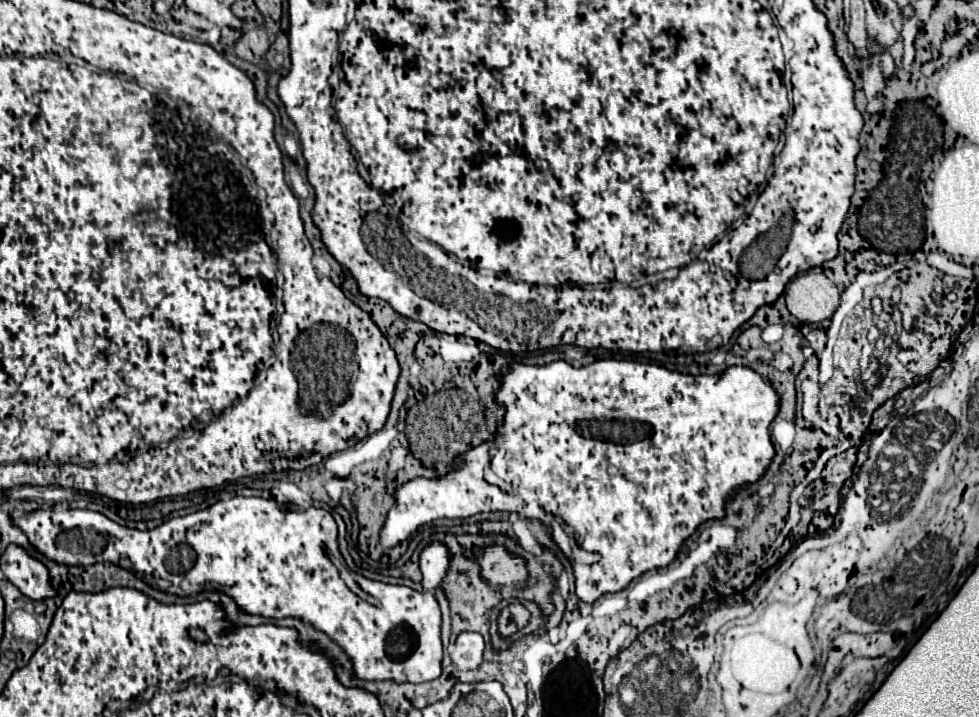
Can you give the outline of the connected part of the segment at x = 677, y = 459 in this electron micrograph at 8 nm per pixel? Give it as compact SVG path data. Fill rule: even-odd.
M616 359L596 361L582 369L574 369L566 361L554 361L554 363L548 363L542 367L512 363L510 371L502 377L498 401L506 407L506 423L502 425L502 435L498 435L498 439L494 439L492 443L484 443L484 445L476 447L474 451L468 451L462 467L442 479L430 481L424 477L416 477L396 489L396 505L388 511L386 523L380 533L380 543L384 547L398 545L420 525L430 523L440 517L450 517L450 519L470 517L470 515L482 513L482 511L510 511L520 517L534 517L552 527L552 539L558 543L558 547L562 543L564 553L568 553L570 547L572 549L578 547L578 549L594 555L594 561L586 563L586 565L582 563L582 557L578 553L570 555L574 573L576 573L576 593L582 601L592 603L598 597L602 597L604 593L616 593L616 591L624 589L634 577L642 575L644 571L656 569L656 567L666 567L668 563L672 563L672 559L678 553L680 543L688 535L692 535L702 521L724 517L726 497L730 493L738 491L738 487L742 487L744 483L758 481L774 455L774 447L772 447L770 435L768 435L768 425L774 419L774 415L778 413L778 395L768 381L764 381L758 373L754 373L748 367L728 367L724 373L718 373L718 375L692 377L692 375L680 375L676 371L668 371L668 369L664 369L660 365L652 365L652 363L616 361ZM554 515L558 515L564 523L574 527L574 543L570 541L570 537L566 535L562 525L558 521L554 521Z

